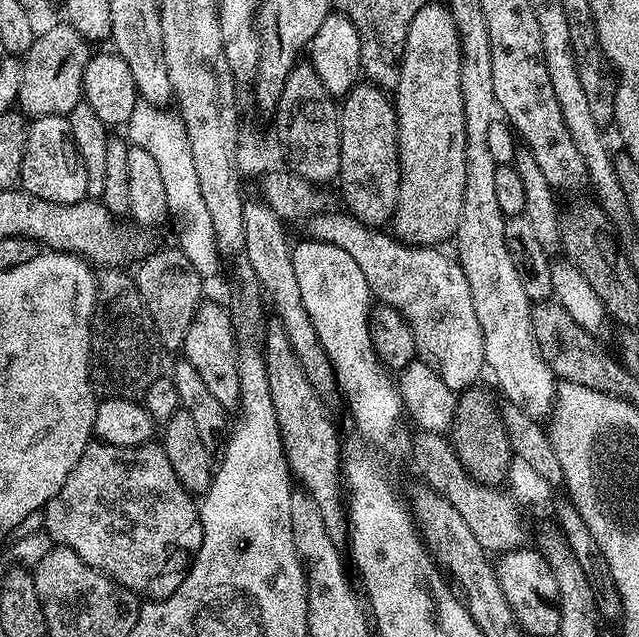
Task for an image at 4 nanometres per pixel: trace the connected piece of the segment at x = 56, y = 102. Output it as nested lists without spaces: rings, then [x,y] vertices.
[[[60,21],[34,38],[31,49],[23,56],[25,68],[19,85],[17,107],[29,117],[68,116],[83,101],[83,73],[91,58],[90,44],[71,26]]]

